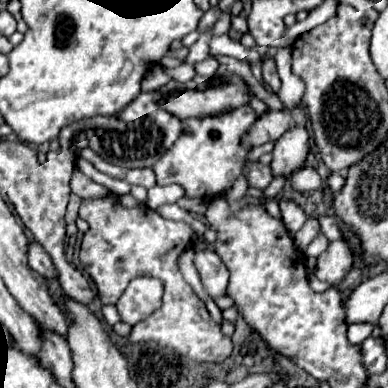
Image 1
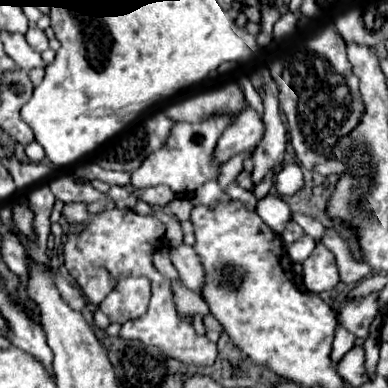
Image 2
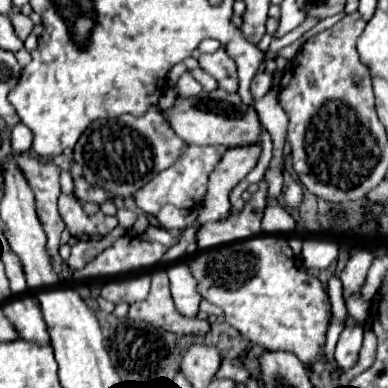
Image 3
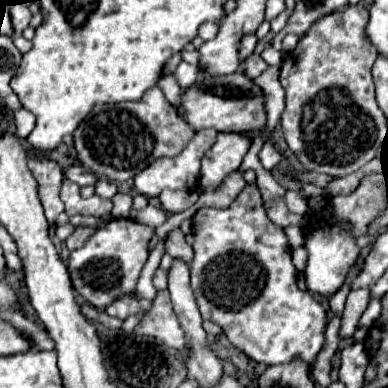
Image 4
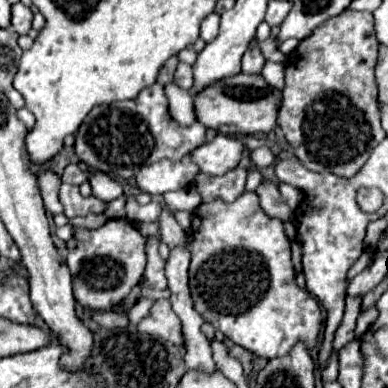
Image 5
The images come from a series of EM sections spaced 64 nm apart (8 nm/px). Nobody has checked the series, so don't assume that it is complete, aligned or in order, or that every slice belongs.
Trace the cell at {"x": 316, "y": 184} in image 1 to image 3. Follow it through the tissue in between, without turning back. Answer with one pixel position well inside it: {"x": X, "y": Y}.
{"x": 294, "y": 196}

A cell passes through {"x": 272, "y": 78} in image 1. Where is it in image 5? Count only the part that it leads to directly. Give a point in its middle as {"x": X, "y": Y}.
{"x": 252, "y": 64}

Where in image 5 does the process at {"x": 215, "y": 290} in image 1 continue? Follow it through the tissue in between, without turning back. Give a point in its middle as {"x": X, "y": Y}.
{"x": 174, "y": 235}

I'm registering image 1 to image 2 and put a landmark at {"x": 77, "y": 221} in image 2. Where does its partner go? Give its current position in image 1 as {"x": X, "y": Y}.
{"x": 95, "y": 219}

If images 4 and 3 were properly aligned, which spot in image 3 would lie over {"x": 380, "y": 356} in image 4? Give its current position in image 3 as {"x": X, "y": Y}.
{"x": 377, "y": 338}

